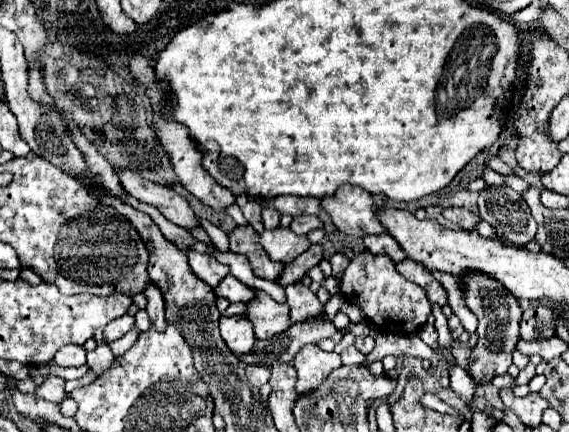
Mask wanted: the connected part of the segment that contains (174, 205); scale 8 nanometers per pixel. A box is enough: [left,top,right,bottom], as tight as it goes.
[119,171,201,229]

